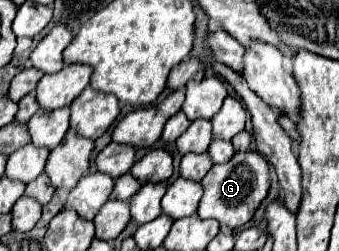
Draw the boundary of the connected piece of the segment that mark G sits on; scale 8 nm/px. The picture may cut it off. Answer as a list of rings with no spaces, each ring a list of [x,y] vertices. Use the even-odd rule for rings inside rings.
[[[257,151],[235,153],[227,163],[213,165],[209,173],[203,177],[201,185],[203,185],[203,197],[201,197],[197,215],[201,219],[217,219],[221,227],[227,227],[227,229],[243,227],[253,217],[255,209],[267,195],[267,189],[269,189],[267,161]]]

